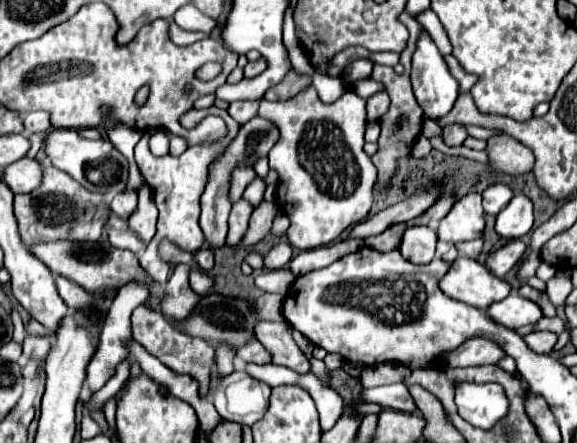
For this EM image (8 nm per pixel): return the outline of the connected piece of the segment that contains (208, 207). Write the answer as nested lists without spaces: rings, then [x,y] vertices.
[[[255,116],[253,120],[249,120],[247,124],[243,124],[237,132],[237,136],[229,142],[229,146],[211,162],[211,170],[209,170],[209,182],[205,186],[205,192],[201,196],[201,228],[205,232],[205,240],[215,248],[215,246],[221,246],[225,244],[225,236],[227,236],[227,218],[231,214],[231,196],[229,196],[229,190],[231,190],[231,176],[233,176],[233,170],[239,168],[239,166],[249,166],[253,168],[255,160],[263,158],[269,154],[269,150],[275,146],[275,142],[279,140],[279,130],[273,122],[261,118],[261,116]]]

